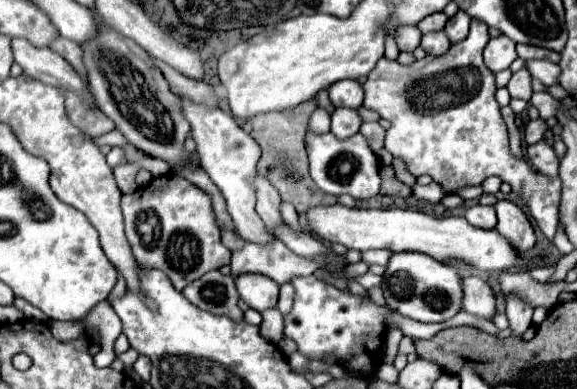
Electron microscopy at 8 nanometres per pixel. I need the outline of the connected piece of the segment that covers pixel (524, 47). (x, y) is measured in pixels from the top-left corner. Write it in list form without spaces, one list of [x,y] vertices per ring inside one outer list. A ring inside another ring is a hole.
[[[517,44],[517,54],[519,58],[523,60],[531,60],[531,58],[557,58],[557,60],[551,60],[551,62],[559,62],[559,52],[553,52],[553,50],[547,50],[547,48],[539,48],[539,46],[529,46],[529,44]]]

